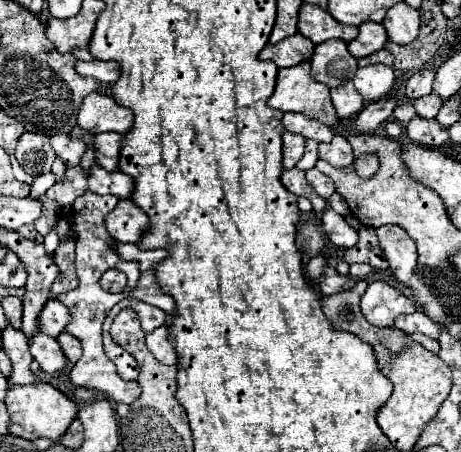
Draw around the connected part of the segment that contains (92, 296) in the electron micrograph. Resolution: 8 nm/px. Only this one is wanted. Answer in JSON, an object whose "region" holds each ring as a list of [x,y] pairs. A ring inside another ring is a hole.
{"region":[[[86,192],[84,196],[76,198],[72,210],[72,222],[74,226],[74,238],[76,238],[76,272],[78,272],[78,288],[58,294],[56,300],[60,300],[68,312],[70,312],[70,320],[68,326],[64,328],[64,332],[72,334],[74,338],[80,340],[82,344],[82,358],[72,366],[70,370],[70,382],[74,386],[84,386],[96,392],[102,392],[104,396],[108,396],[108,400],[112,402],[122,402],[122,404],[132,404],[138,396],[140,396],[140,386],[138,382],[130,382],[118,376],[116,366],[106,358],[104,350],[102,350],[102,322],[108,316],[108,312],[122,300],[128,298],[128,290],[134,290],[138,278],[140,278],[140,270],[136,262],[124,262],[112,248],[112,238],[104,228],[104,214],[108,214],[114,206],[118,204],[116,196],[98,196],[92,192]],[[116,268],[122,270],[128,276],[128,286],[122,294],[112,294],[112,292],[104,292],[100,288],[100,278],[106,270]]]}

